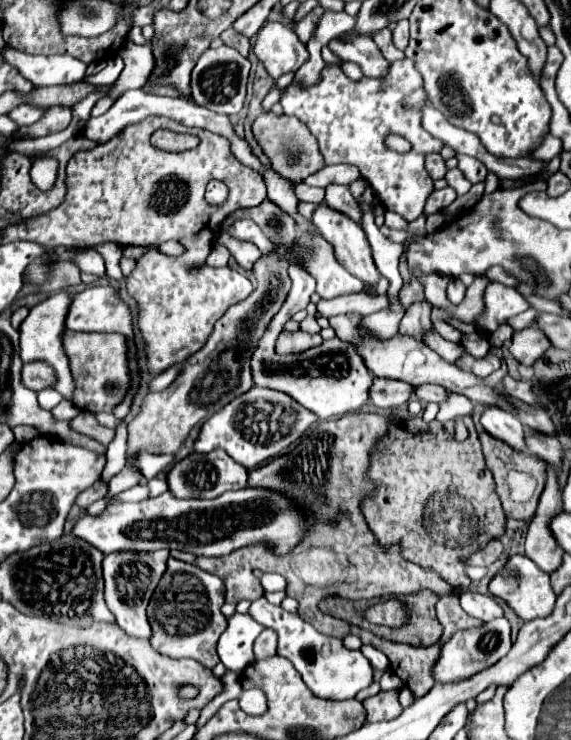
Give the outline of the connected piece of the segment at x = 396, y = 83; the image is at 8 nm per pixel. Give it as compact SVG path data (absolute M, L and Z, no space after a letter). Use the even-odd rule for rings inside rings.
M408 58L392 62L384 78L364 76L358 82L350 80L340 66L326 66L322 70L320 84L312 88L298 88L290 84L280 104L288 116L296 116L310 128L318 140L320 154L324 156L326 164L358 166L362 178L376 192L380 204L386 210L400 214L408 222L422 214L424 204L434 190L424 160L426 154L440 152L444 142L422 128L422 110L428 106L428 94L414 62ZM390 132L398 132L410 140L412 150L406 154L388 150L384 146L384 138Z

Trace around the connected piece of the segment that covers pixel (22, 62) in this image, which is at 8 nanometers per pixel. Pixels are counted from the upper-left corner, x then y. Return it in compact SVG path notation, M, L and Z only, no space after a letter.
M10 46L2 48L2 56L8 64L16 66L24 78L28 78L36 88L78 82L86 76L86 64L78 58L58 54L58 56L32 56Z

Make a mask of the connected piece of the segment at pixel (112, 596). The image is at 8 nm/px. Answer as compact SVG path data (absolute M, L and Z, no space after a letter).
M168 550L162 552L144 552L144 558L130 558L132 552L114 552L106 554L102 560L102 572L104 572L104 600L110 608L110 612L116 618L116 624L130 636L136 638L150 638L150 624L146 620L146 606L148 600L158 586L162 574L166 572L166 562L170 558Z

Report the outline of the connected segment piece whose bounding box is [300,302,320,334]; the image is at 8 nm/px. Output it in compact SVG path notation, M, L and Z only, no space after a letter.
M310 302L306 307L306 312L308 312L308 316L302 320L300 328L302 328L302 330L306 330L306 332L311 334L319 333L320 326L318 326L318 322L315 320L316 305Z

